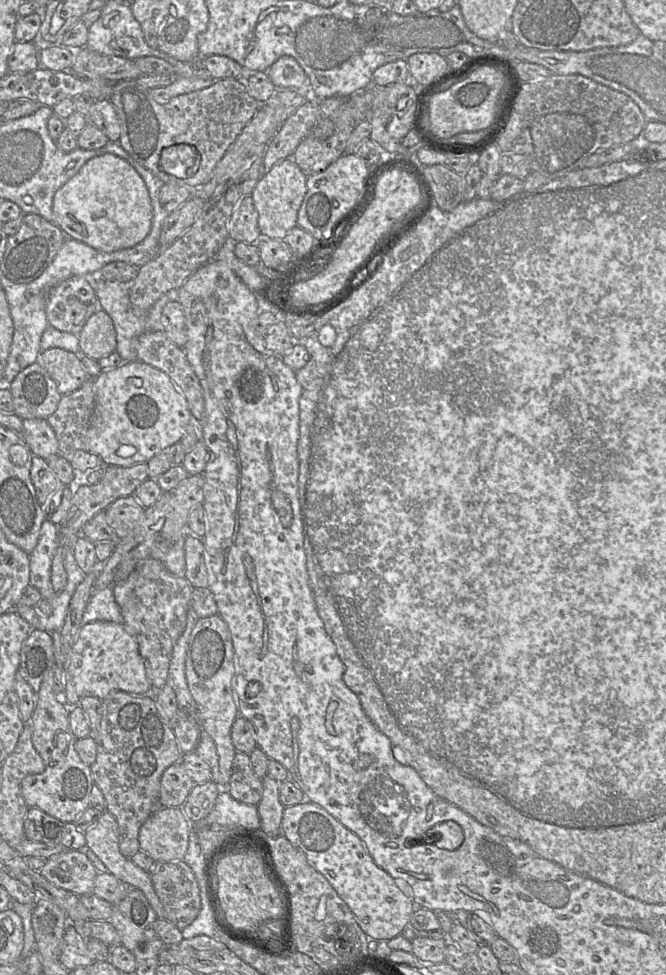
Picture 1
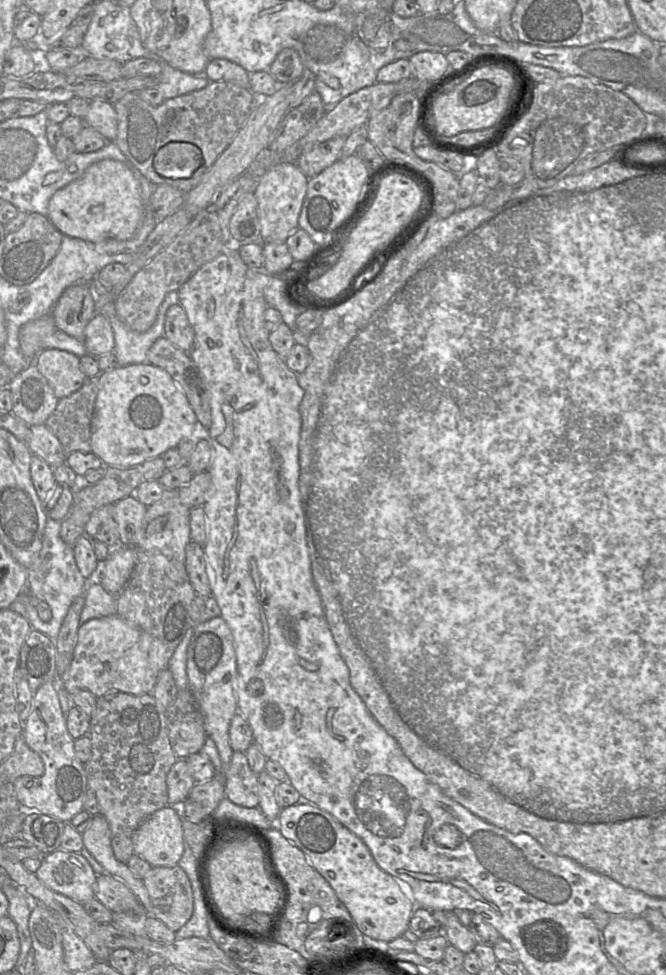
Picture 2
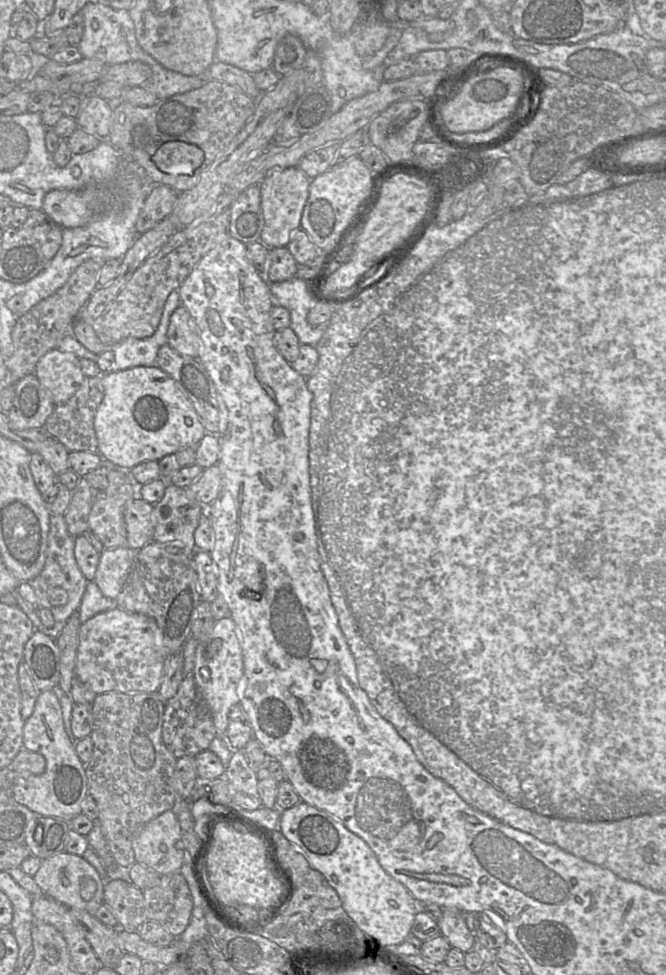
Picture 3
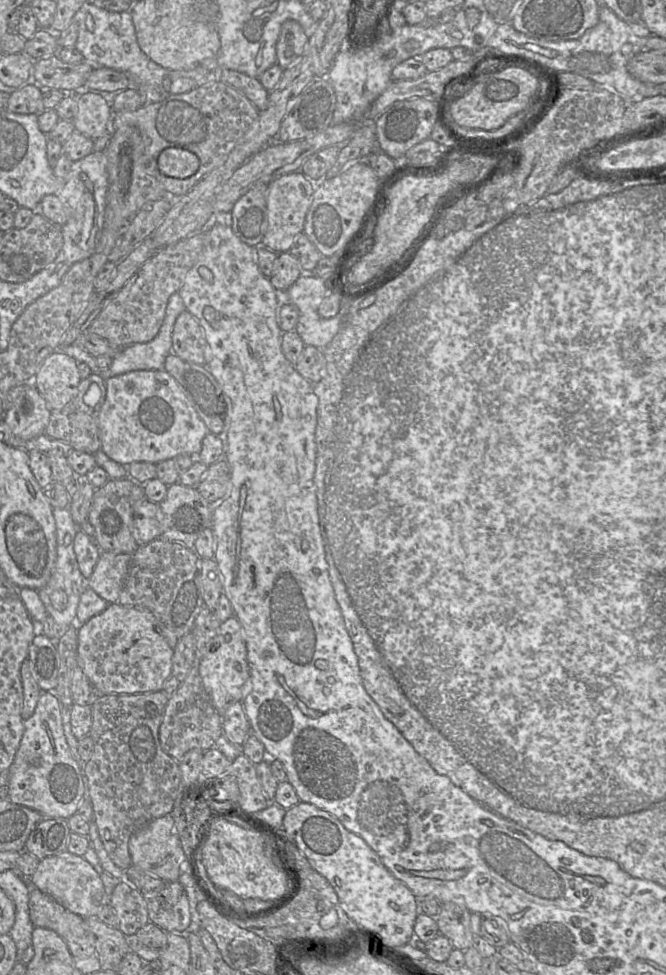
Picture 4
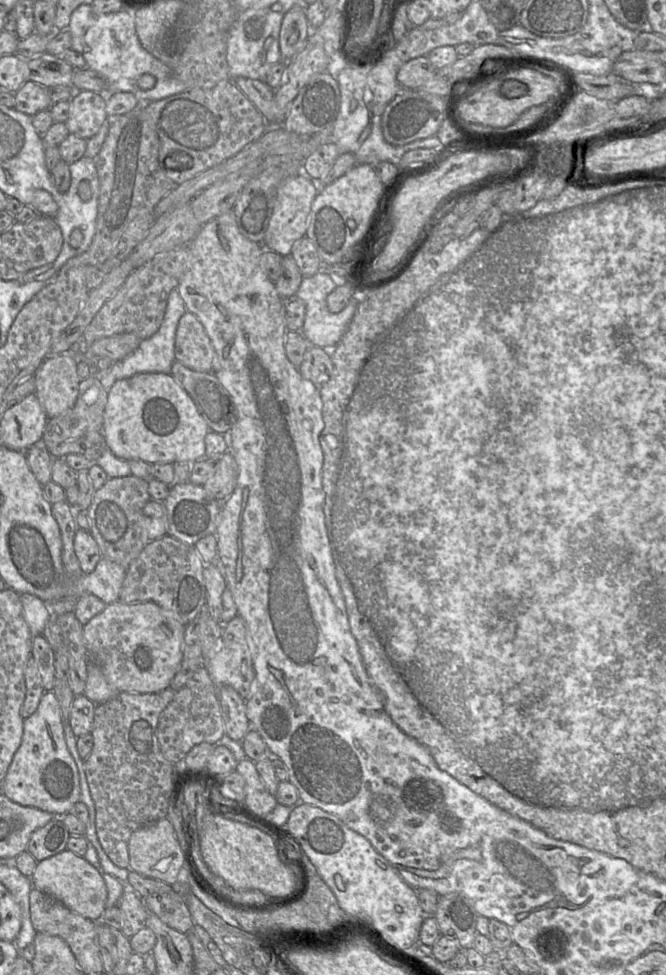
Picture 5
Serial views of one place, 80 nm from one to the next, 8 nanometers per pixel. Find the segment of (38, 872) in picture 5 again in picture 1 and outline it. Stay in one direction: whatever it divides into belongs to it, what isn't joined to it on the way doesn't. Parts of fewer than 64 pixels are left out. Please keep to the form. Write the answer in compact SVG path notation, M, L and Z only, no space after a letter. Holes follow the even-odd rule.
M66 850L50 857L38 872L51 884L79 896L93 893L98 874L80 850Z

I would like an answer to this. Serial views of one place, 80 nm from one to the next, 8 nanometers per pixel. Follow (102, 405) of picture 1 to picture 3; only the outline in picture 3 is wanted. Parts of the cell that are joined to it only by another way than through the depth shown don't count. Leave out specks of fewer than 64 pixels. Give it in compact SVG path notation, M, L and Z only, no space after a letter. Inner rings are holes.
M156 365L101 374L104 397L94 418L98 453L118 468L130 471L142 462L159 461L167 455L196 447L206 434L179 384Z

